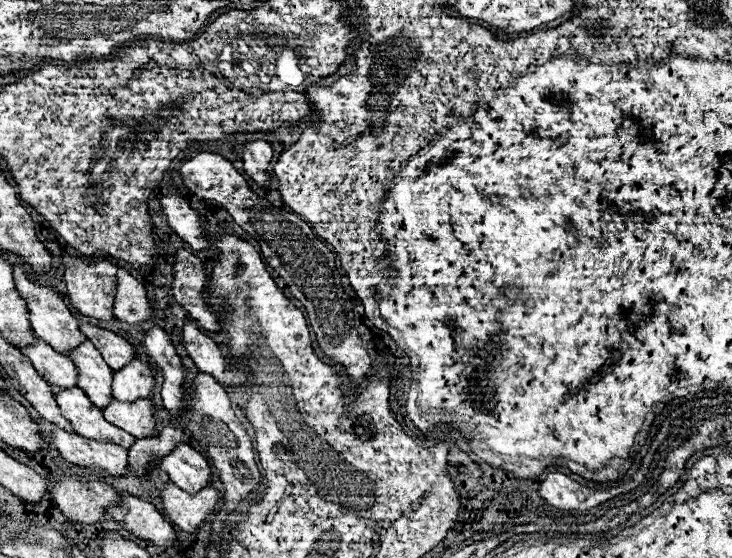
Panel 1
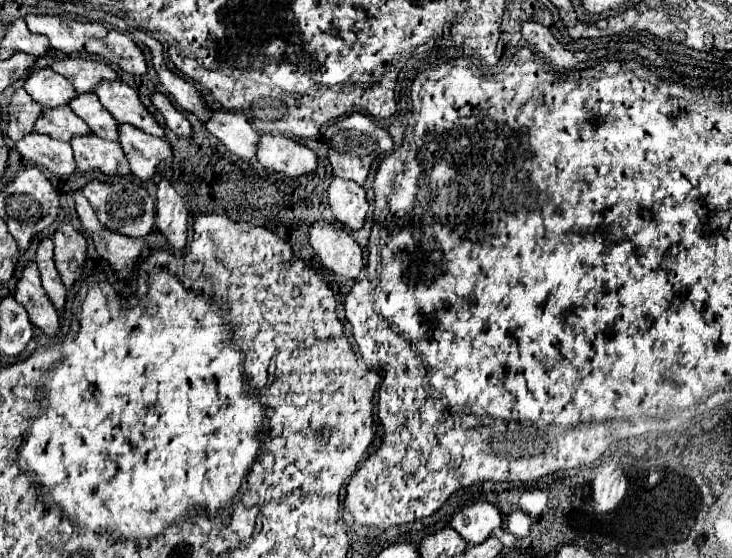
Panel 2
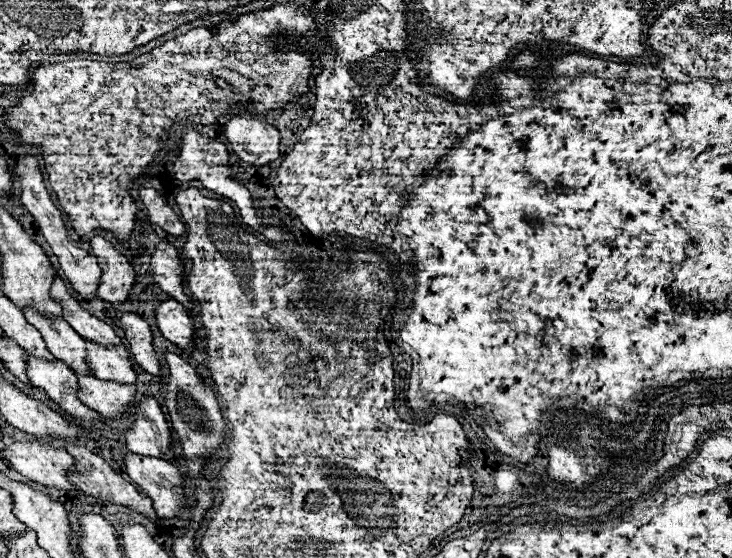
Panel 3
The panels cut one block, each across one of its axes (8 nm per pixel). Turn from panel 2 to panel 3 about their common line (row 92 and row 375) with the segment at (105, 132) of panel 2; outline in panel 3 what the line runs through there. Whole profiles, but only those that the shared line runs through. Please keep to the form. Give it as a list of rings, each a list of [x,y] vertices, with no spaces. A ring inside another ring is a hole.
[[[24,308],[24,316],[34,328],[40,330],[44,342],[48,344],[48,350],[56,356],[56,360],[68,364],[68,368],[78,374],[94,376],[92,368],[86,362],[86,340],[70,324],[66,324],[62,318],[44,318],[30,308]]]

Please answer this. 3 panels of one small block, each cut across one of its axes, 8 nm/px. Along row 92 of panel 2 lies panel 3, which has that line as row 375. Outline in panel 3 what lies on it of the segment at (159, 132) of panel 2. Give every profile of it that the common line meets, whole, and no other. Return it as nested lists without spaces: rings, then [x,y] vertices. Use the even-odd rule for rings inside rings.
[[[86,340],[86,346],[88,346],[88,364],[92,366],[96,378],[118,382],[118,384],[136,382],[136,372],[130,354],[124,346],[102,348],[90,340]]]

